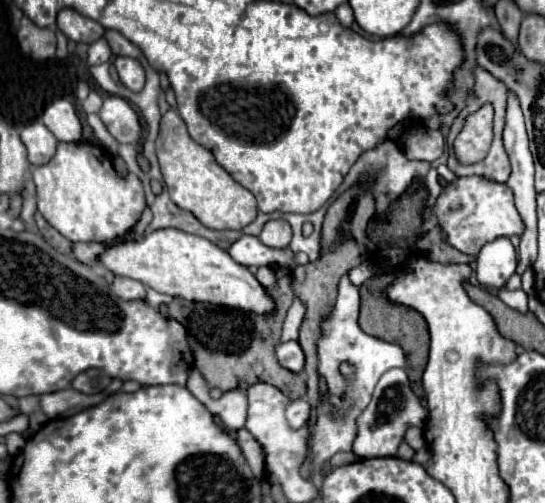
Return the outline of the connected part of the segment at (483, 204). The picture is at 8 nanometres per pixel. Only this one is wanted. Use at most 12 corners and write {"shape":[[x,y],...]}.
{"shape":[[447,182],[431,210],[447,244],[477,254],[523,230],[509,186]]}

